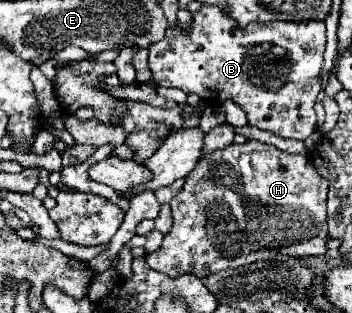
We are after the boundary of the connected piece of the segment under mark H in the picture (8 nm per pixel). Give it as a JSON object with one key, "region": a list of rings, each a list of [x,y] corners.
{"region":[[[247,140],[245,144],[229,144],[213,154],[201,156],[197,166],[185,178],[185,186],[171,198],[173,228],[165,234],[161,250],[147,256],[149,268],[177,278],[185,272],[193,272],[201,278],[221,272],[225,268],[239,268],[257,260],[281,258],[281,256],[317,256],[325,254],[327,222],[325,200],[327,180],[321,178],[313,162],[301,154],[287,154],[273,144],[259,140]]]}

